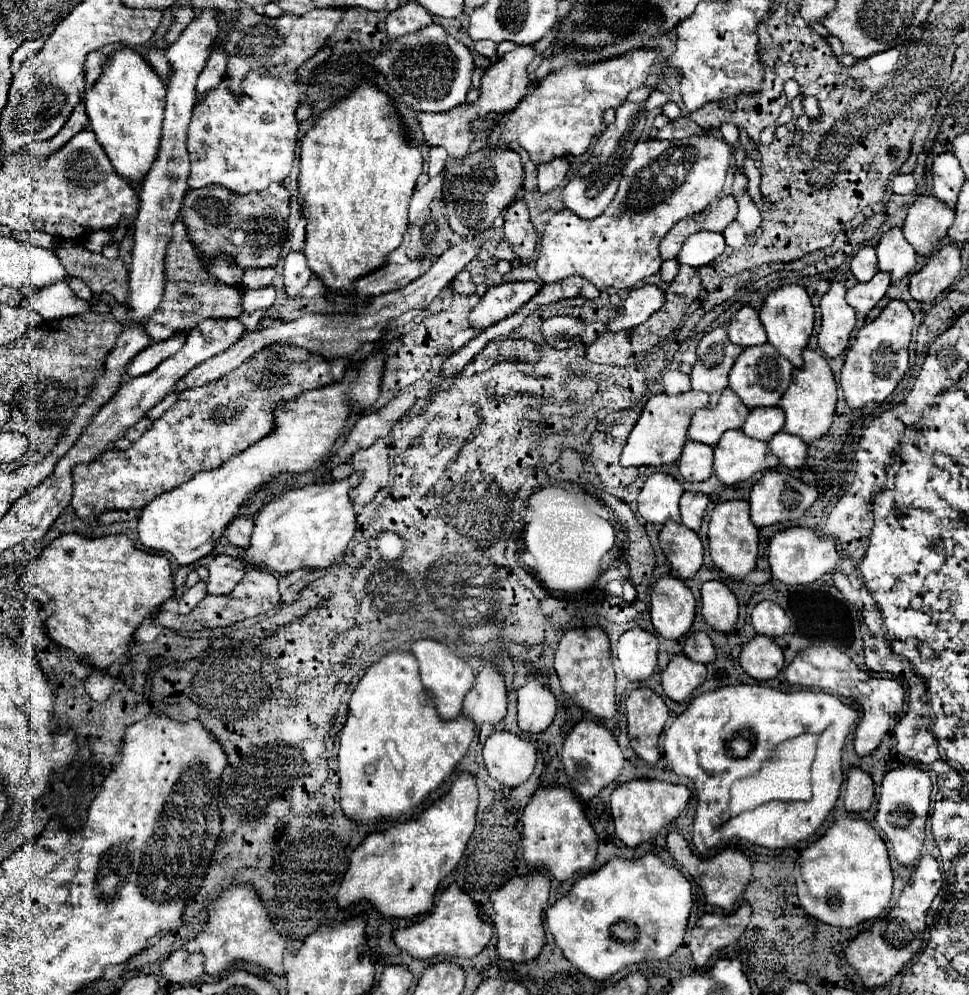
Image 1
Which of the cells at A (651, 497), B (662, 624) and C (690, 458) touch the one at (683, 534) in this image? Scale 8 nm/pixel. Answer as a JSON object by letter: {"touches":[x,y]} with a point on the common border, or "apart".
{"A":{"touches":[671,519]},"B":{"touches":[677,575]},"C":"apart"}

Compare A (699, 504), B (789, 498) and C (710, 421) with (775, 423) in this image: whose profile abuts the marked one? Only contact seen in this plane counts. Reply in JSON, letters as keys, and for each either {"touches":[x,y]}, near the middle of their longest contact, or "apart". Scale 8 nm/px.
{"A":"apart","B":"apart","C":{"touches":[745,419]}}

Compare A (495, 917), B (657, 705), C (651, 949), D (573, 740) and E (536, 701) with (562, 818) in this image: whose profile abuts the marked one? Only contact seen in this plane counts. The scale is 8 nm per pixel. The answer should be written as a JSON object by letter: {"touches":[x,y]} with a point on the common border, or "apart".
{"A":{"touches":[544,871]},"B":"apart","C":{"touches":[588,872]},"D":{"touches":[574,792]},"E":"apart"}

